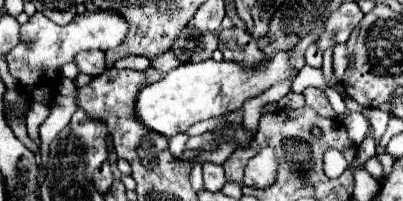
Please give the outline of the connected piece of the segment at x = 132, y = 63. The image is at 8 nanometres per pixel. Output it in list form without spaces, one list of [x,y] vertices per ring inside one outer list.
[[[124,57],[120,59],[114,67],[120,67],[120,69],[136,69],[136,71],[144,71],[150,67],[150,61],[146,57]]]

